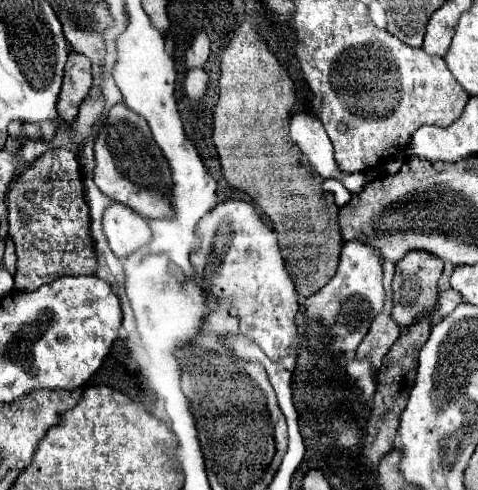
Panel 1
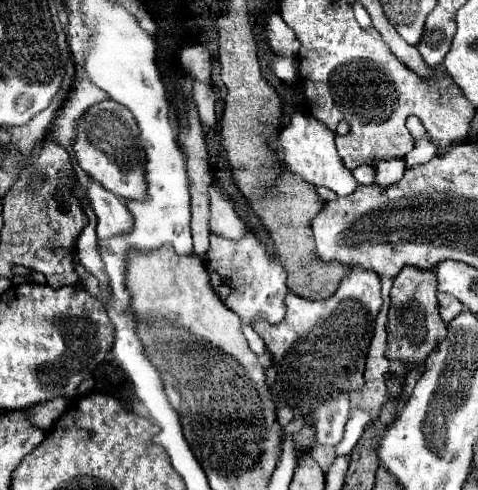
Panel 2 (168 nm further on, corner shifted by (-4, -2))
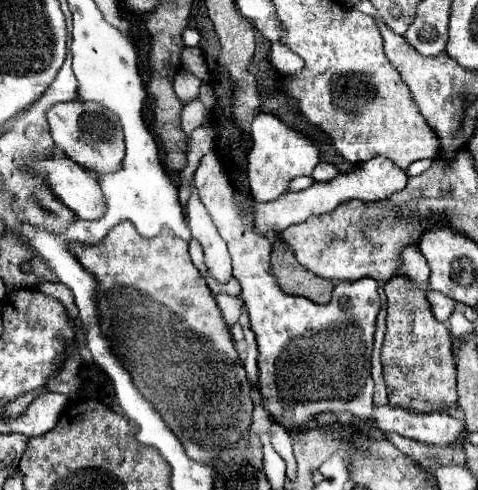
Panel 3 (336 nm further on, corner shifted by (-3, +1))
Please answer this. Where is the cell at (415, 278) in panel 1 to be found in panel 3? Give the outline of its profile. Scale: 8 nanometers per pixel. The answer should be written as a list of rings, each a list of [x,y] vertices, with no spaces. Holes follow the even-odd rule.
[[[400,276],[390,278],[384,292],[388,296],[388,330],[382,348],[382,366],[388,404],[418,414],[440,412],[454,406],[458,400],[456,362],[448,326],[432,316],[426,294],[410,288]]]

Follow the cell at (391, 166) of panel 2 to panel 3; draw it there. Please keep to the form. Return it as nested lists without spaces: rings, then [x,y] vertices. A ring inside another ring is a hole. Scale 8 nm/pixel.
[[[376,156],[374,160],[368,160],[366,164],[360,164],[354,172],[350,174],[338,174],[336,178],[328,180],[328,182],[314,182],[310,188],[302,190],[302,192],[284,192],[282,196],[278,196],[272,202],[248,202],[244,204],[244,208],[252,210],[254,216],[254,230],[260,234],[276,234],[286,230],[290,224],[298,224],[308,220],[314,214],[328,214],[332,212],[338,204],[358,198],[364,202],[378,202],[378,200],[386,200],[392,194],[404,190],[406,186],[406,174],[396,166],[390,164],[390,160]]]

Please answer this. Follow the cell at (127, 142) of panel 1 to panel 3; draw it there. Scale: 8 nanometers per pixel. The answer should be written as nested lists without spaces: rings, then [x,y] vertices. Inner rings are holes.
[[[58,102],[48,108],[46,112],[50,136],[58,148],[66,152],[74,162],[84,166],[92,172],[114,172],[124,156],[124,136],[122,126],[110,112],[102,110],[100,104],[78,104],[72,102]]]

